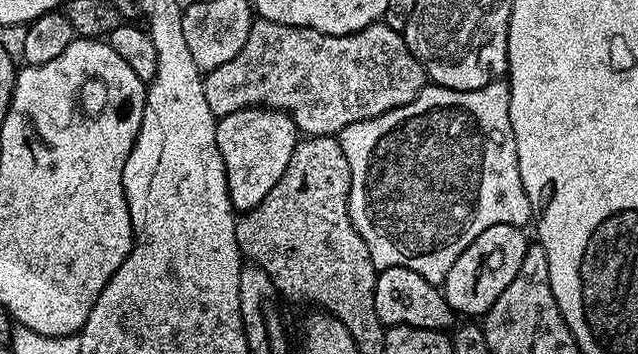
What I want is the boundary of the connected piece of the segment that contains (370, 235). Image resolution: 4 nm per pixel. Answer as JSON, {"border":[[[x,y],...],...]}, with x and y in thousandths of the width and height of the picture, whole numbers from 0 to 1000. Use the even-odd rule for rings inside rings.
{"border":[[[779,229],[741,257],[668,240],[649,285],[585,336],[542,353],[530,390],[552,492],[549,624],[567,681],[574,681],[574,703],[580,703],[580,726],[592,760],[649,760],[668,794],[690,805],[699,771],[705,771],[705,749],[724,726],[724,703],[749,658],[762,658],[768,636],[821,641],[834,619],[834,582],[812,489],[795,232]]]}

